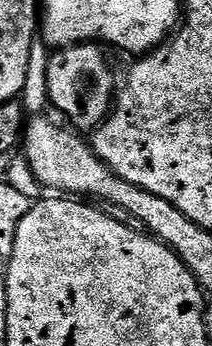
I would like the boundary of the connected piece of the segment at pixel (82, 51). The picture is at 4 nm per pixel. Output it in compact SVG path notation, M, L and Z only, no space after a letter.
M96 43L65 45L48 58L46 87L51 108L56 108L73 130L95 130L114 108L114 98L118 93L118 77L116 81L115 75L112 74L112 65L103 51L105 52Z

